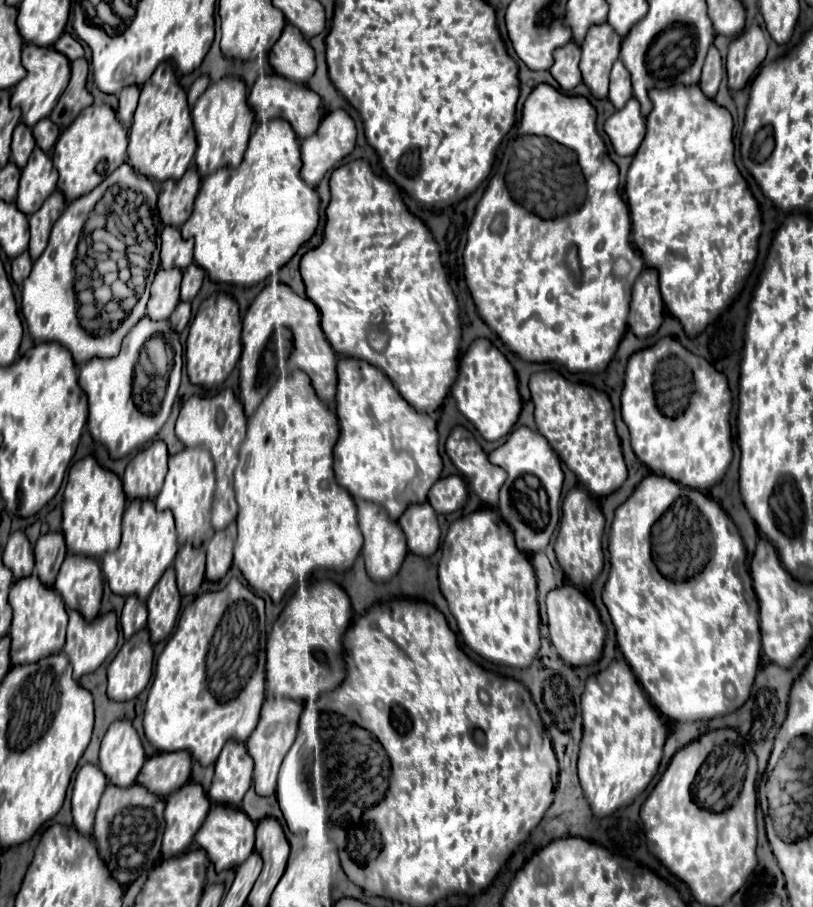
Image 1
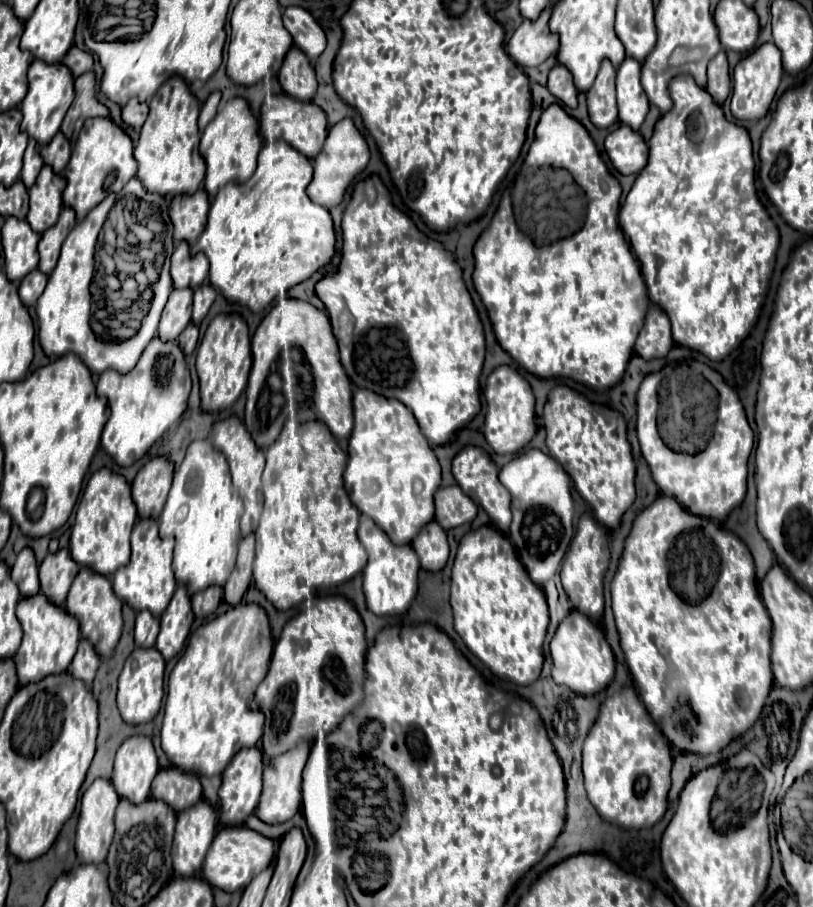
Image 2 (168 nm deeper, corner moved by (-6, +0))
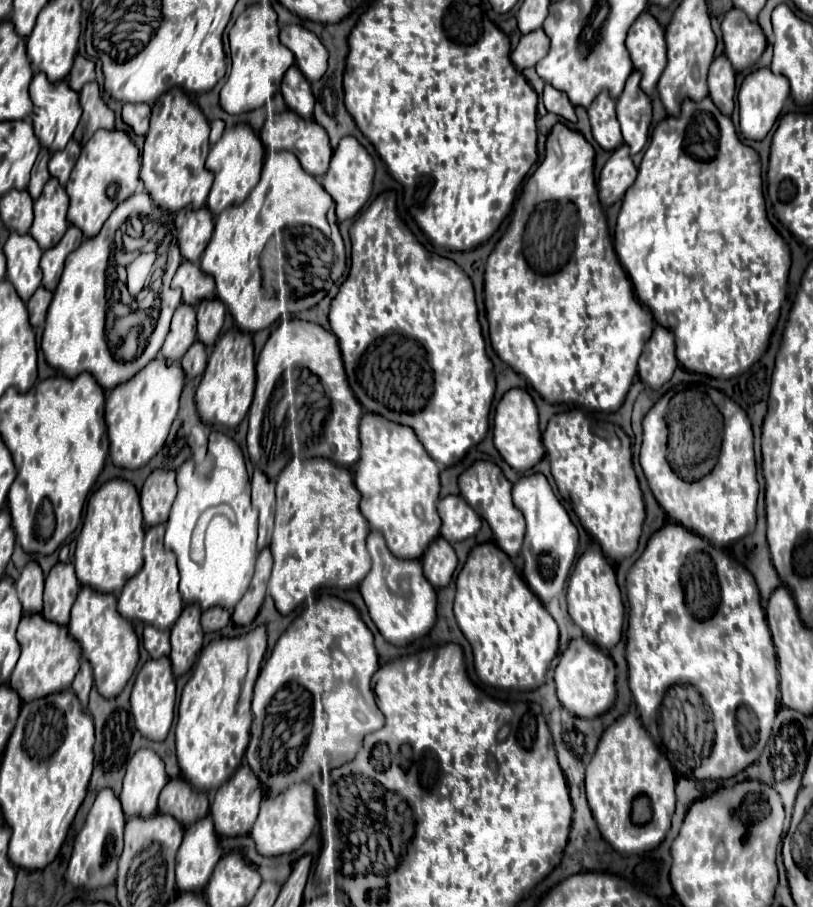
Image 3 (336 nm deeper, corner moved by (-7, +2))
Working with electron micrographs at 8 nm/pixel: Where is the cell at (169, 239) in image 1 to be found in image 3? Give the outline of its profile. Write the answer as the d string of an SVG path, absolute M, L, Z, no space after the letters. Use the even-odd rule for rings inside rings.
M183 261L173 277L173 287L183 291L183 303L191 307L215 297L215 279L211 279L211 275L203 275L199 263Z

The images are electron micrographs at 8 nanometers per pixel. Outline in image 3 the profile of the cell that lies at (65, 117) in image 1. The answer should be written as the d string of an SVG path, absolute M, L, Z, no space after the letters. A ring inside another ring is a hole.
M87 83L79 93L79 101L83 107L83 119L75 131L77 143L87 143L99 129L115 129L115 113L101 99L97 83Z

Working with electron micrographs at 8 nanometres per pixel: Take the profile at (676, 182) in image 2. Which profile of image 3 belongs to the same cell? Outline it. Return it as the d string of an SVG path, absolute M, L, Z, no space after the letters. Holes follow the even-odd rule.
M709 97L703 99L701 103L691 103L691 101L683 103L679 119L669 117L667 123L663 119L653 129L653 137L651 137L651 143L643 155L637 181L631 187L631 191L627 191L623 205L621 205L621 211L619 211L617 229L615 229L615 251L619 255L623 269L627 271L627 275L633 283L633 289L635 289L639 303L651 311L653 319L661 327L665 327L673 333L675 355L677 355L677 361L683 369L687 369L691 373L709 375L713 379L731 379L731 377L739 377L745 371L749 371L765 355L765 351L769 347L769 339L771 339L775 325L779 321L781 305L787 297L787 279L789 279L791 255L789 255L789 247L785 245L781 235L771 227L771 223L767 219L765 199L763 199L761 161L759 161L757 151L741 143L741 139L737 137L733 121L729 117L721 115L721 111L713 105L713 101Z

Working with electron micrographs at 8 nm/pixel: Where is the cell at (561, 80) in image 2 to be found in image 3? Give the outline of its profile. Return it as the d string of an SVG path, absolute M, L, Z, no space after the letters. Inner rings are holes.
M545 87L543 91L543 103L545 103L545 109L569 123L577 123L577 117L575 117L575 107L571 107L567 95L563 95L561 91L555 91L555 87Z

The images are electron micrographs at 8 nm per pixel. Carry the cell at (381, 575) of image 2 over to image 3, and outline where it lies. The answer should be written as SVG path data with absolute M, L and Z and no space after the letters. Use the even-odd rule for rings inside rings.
M377 531L369 533L367 551L373 565L367 577L361 581L359 591L365 599L371 621L377 625L385 641L395 647L407 647L415 639L429 635L437 623L437 595L431 583L425 579L421 563L411 563L411 559L391 555L383 543L383 535Z

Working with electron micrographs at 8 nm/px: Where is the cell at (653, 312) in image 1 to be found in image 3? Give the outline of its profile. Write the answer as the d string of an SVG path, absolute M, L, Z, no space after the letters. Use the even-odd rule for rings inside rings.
M657 325L639 359L639 379L651 389L661 389L673 377L677 365L673 335Z

